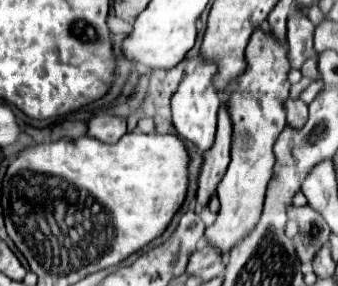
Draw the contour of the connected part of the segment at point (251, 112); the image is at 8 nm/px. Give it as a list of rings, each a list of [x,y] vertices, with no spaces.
[[[259,25],[247,45],[245,61],[245,71],[227,85],[229,99],[225,99],[225,103],[227,107],[231,107],[233,123],[231,163],[217,187],[217,197],[221,201],[217,221],[215,225],[205,229],[209,243],[219,247],[223,253],[229,253],[229,249],[237,245],[251,231],[251,227],[257,225],[263,211],[263,199],[273,177],[273,145],[287,125],[287,117],[283,111],[283,101],[287,101],[291,87],[287,79],[291,69],[287,59],[287,45],[283,43],[283,47],[279,47],[279,43],[275,43],[275,39],[267,35],[267,25]]]

